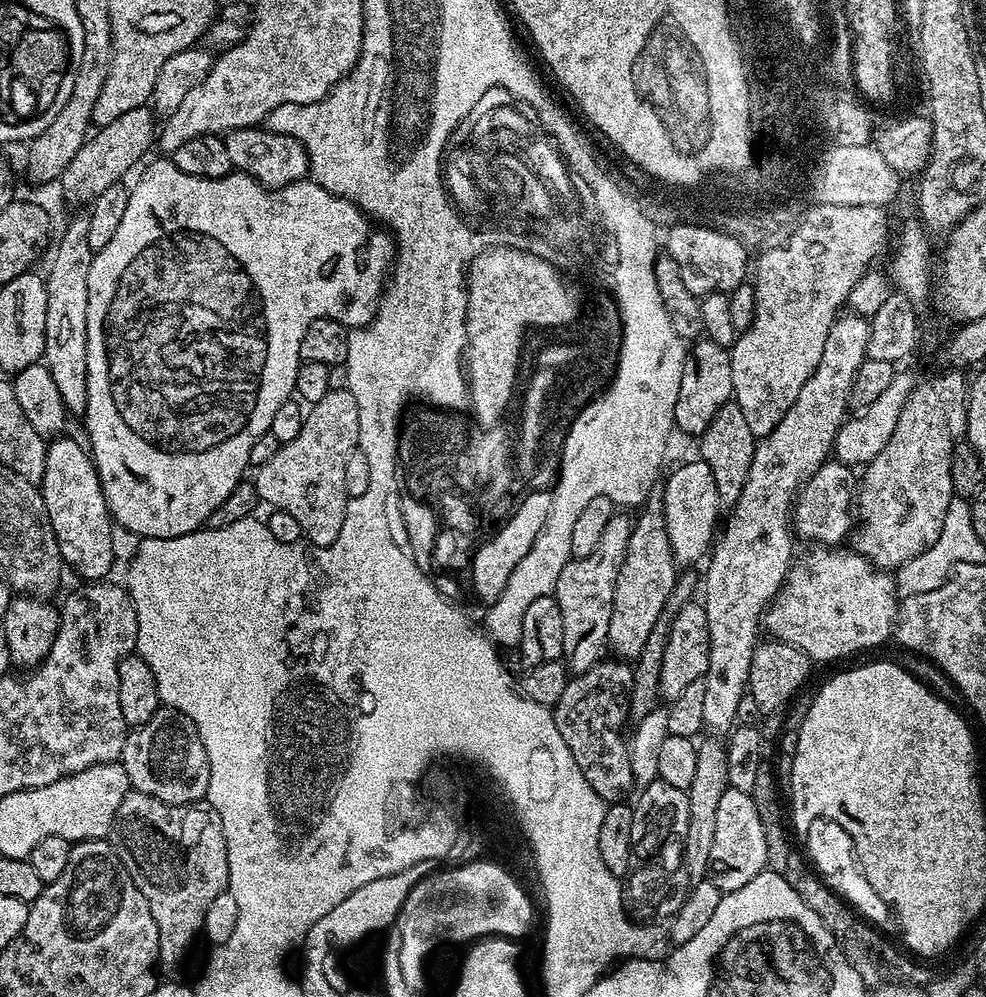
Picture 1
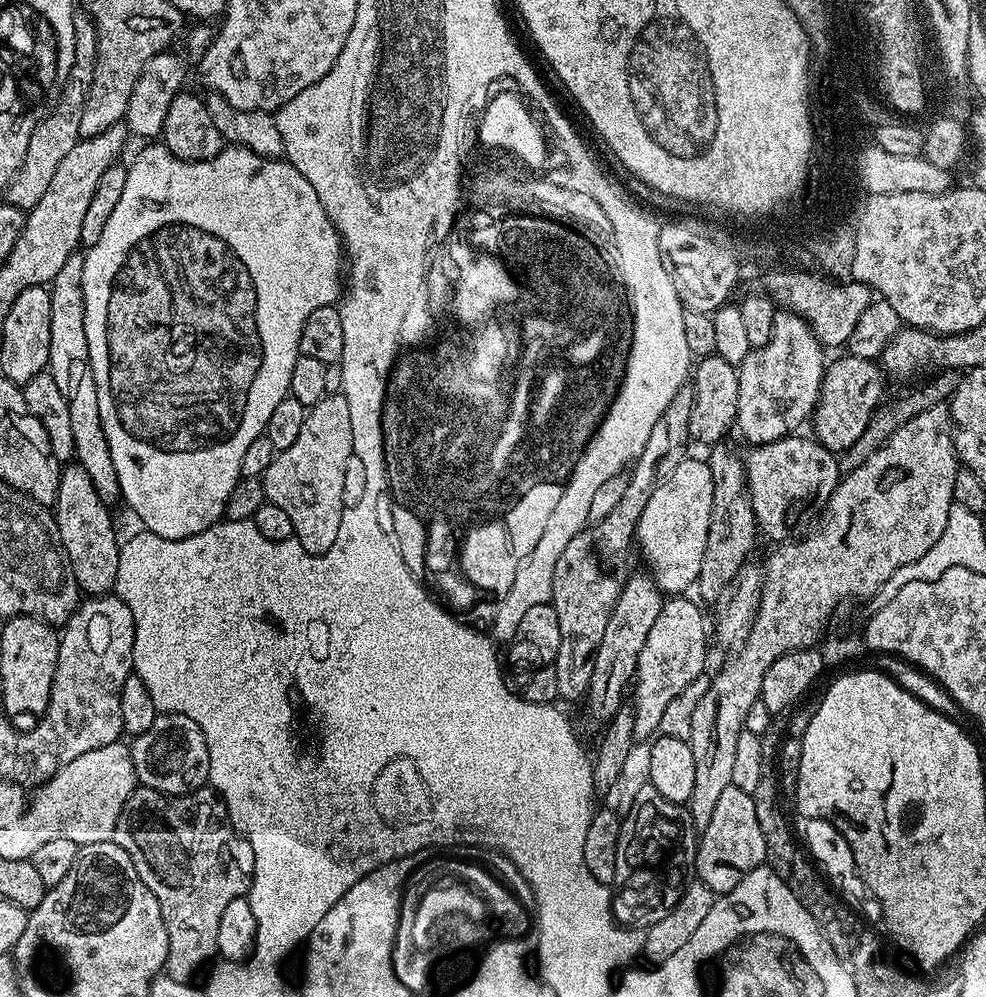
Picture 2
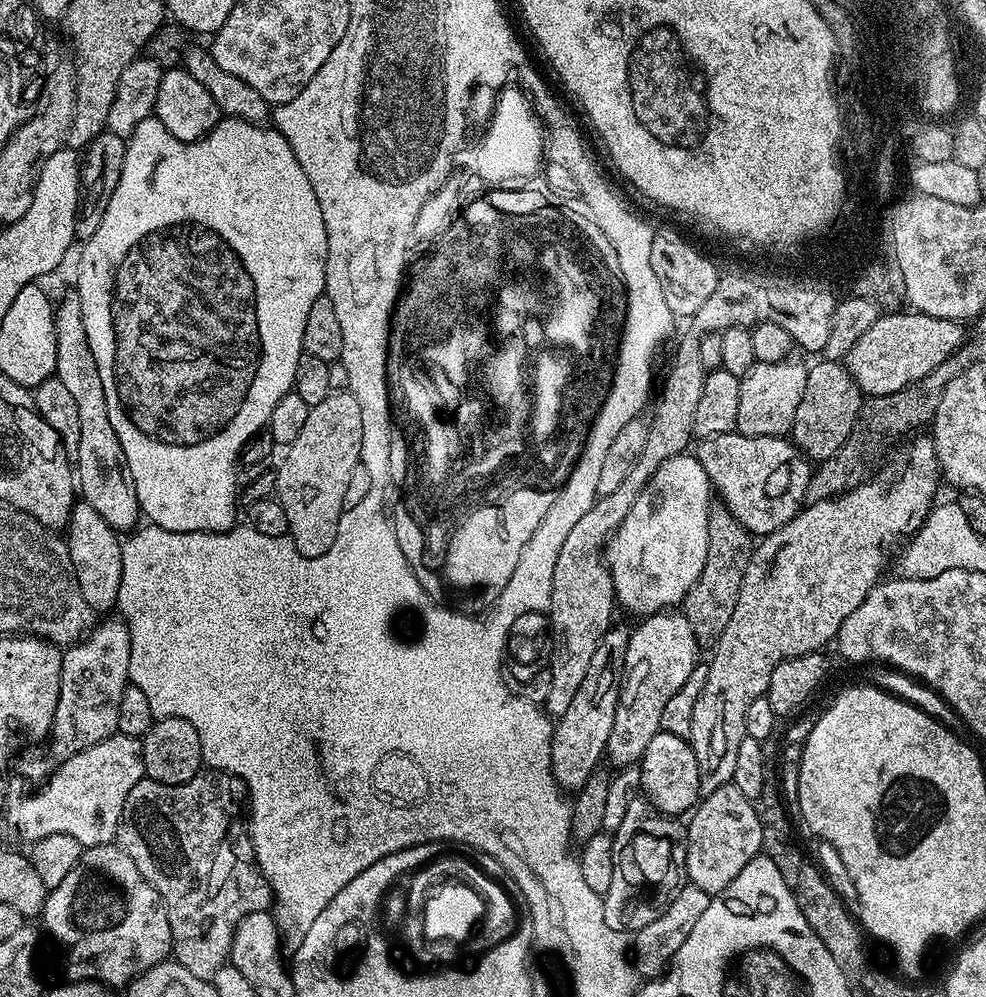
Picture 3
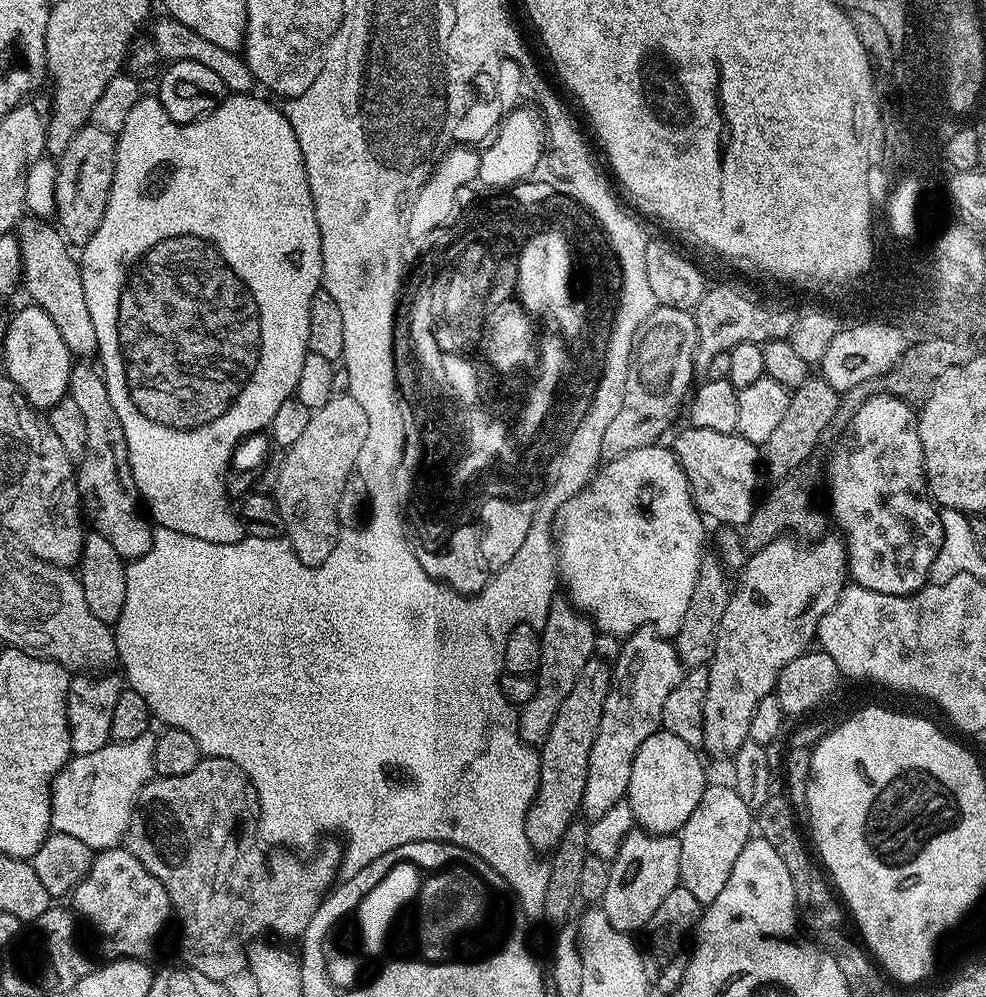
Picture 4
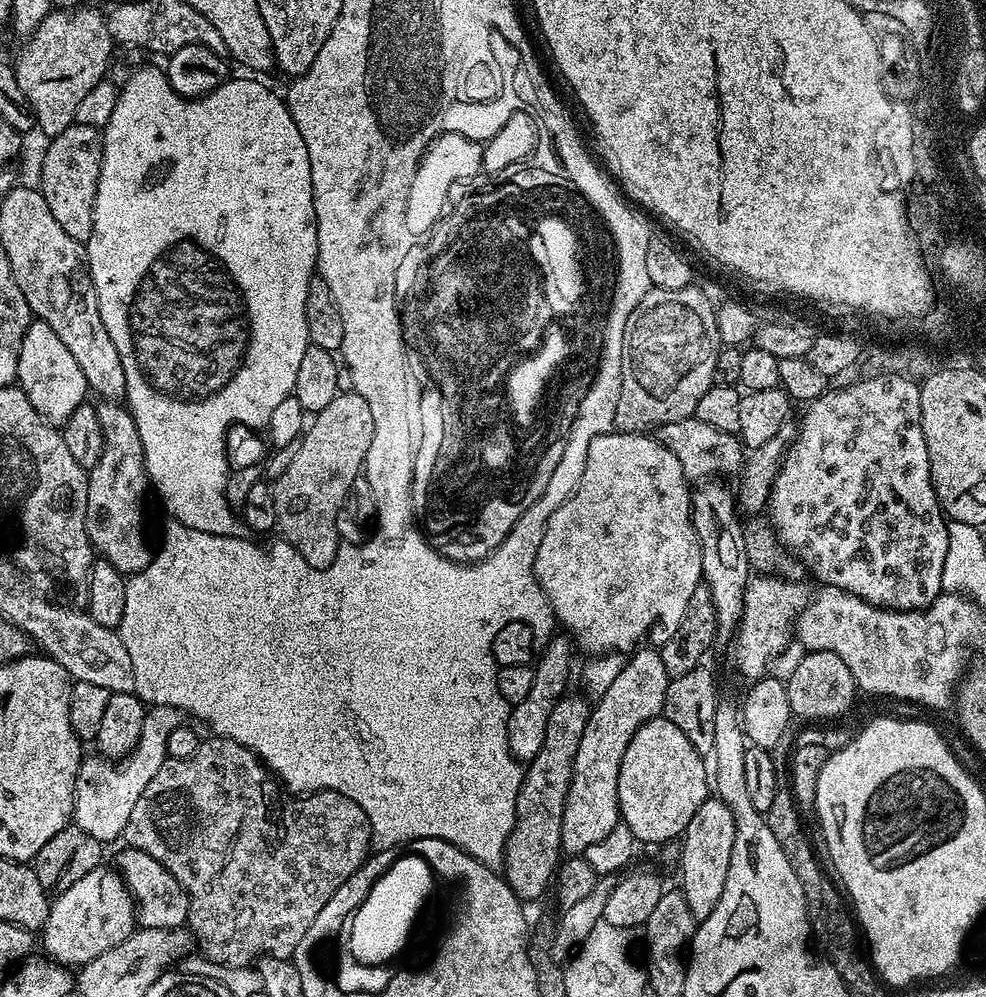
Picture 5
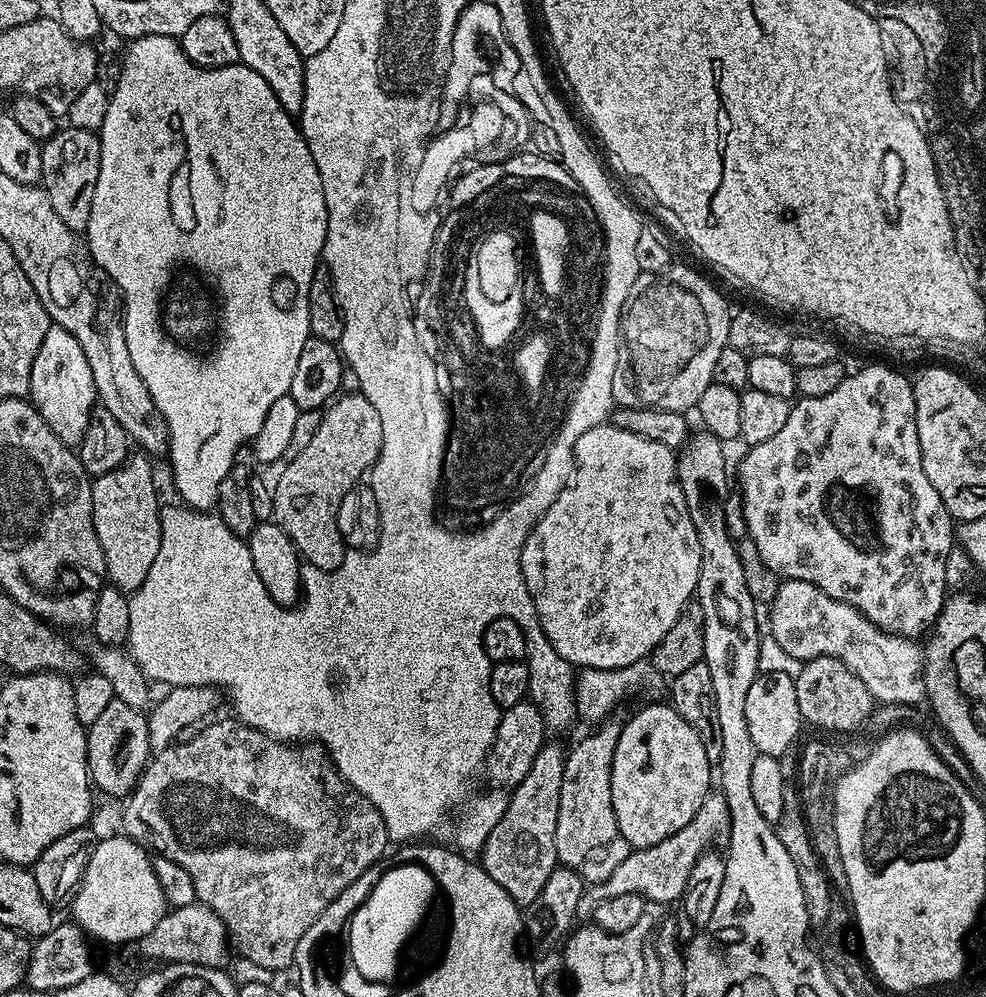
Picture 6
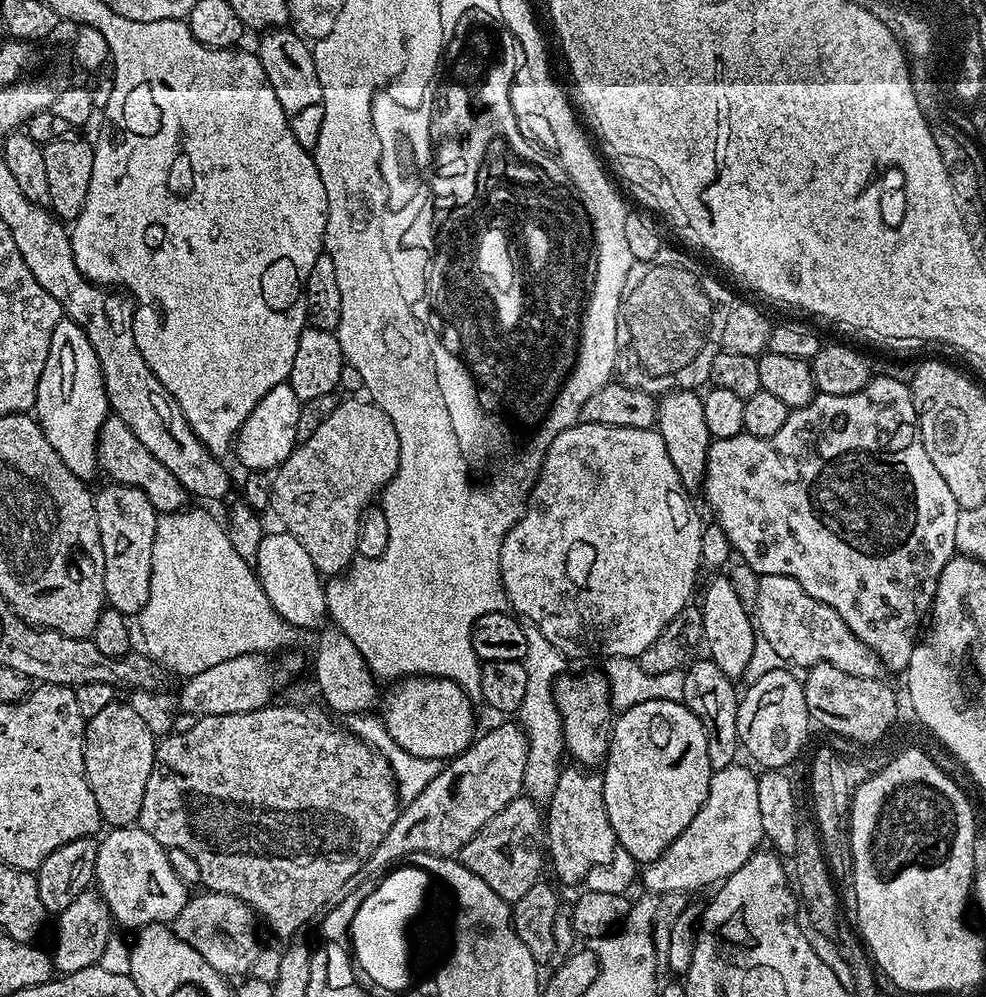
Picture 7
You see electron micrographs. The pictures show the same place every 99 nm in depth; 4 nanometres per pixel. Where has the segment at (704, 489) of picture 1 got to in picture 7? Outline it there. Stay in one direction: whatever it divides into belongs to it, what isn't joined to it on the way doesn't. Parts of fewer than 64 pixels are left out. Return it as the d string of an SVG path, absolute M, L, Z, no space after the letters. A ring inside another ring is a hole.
M577 422L572 428L562 430L556 435L554 442L550 442L548 451L544 454L536 485L532 487L526 501L523 516L508 531L502 542L500 583L504 585L511 611L536 626L565 658L588 656L591 652L596 656L604 656L603 658L638 658L642 650L646 650L646 646L650 646L650 642L654 642L654 638L658 638L658 634L666 630L666 622L670 622L670 618L674 618L674 614L678 614L678 610L682 610L693 599L696 571L700 568L700 555L704 552L704 528L700 525L700 516L696 513L692 500L693 497L678 478L678 470L674 470L674 462L670 462L670 454L666 454L666 442L662 442L656 428L619 428Z

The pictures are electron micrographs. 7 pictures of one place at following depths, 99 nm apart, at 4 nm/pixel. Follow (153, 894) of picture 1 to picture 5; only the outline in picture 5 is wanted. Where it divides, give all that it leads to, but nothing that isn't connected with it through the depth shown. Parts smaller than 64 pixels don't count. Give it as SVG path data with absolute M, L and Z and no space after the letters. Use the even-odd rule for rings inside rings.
M212 736L201 739L198 750L194 750L190 758L169 759L165 762L162 770L158 770L158 774L150 778L150 786L142 790L142 798L138 798L134 810L130 810L130 818L126 822L123 835L127 847L146 850L150 858L158 858L158 862L162 862L162 866L166 866L166 870L170 870L170 874L178 878L178 882L188 895L187 927L194 937L195 947L197 949L200 947L201 954L212 964L225 964L228 968L244 968L247 964L255 965L265 956L273 956L279 960L291 958L298 950L298 942L302 942L306 930L310 930L314 918L318 918L322 906L330 902L334 890L338 890L338 886L342 886L342 882L346 882L346 878L350 878L350 874L354 874L354 870L358 870L358 866L362 866L373 851L372 827L358 802L337 792L310 792L297 799L300 801L294 808L284 813L284 804L280 801L280 792L276 786L278 787L277 781L270 778L262 762L248 748L225 736Z

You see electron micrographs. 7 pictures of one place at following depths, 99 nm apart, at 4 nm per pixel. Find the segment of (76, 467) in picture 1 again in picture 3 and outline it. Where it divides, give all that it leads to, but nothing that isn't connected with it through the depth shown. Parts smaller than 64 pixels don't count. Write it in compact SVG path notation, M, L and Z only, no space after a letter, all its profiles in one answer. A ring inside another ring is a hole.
M77 502L73 504L72 513L68 519L66 539L70 562L74 562L74 574L78 578L78 590L82 590L82 598L86 598L93 613L104 614L100 612L106 611L107 608L115 609L118 590L122 586L122 550L120 549L122 540L116 529L108 525L106 518L102 518L102 514L98 514L98 510L94 510L94 506Z

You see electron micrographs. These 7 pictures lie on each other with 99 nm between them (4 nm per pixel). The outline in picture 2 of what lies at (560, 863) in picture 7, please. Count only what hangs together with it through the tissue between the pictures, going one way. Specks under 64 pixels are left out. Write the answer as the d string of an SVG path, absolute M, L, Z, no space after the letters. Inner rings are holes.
M676 594L671 598L665 599L662 610L658 614L658 619L654 621L654 626L650 626L650 634L646 637L646 642L642 645L642 652L638 654L638 664L636 666L636 674L634 677L634 688L636 684L636 693L632 696L632 701L630 701L630 707L632 713L634 714L634 734L636 735L637 741L644 742L649 738L655 737L660 730L660 723L662 722L662 714L666 710L668 703L676 697L681 690L686 690L686 686L690 686L690 682L694 682L694 678L705 675L706 668L704 668L704 663L708 660L708 640L710 644L710 636L704 633L704 616L700 613L700 608L692 600L687 600L689 597L684 594Z

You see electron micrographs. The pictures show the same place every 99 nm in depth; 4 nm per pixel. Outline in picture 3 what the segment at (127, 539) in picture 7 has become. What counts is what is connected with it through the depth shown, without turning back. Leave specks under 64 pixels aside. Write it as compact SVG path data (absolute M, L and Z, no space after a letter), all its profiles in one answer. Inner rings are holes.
M68 290L54 308L56 314L56 341L58 358L54 375L65 384L66 390L78 402L78 423L82 439L78 442L78 458L74 472L78 477L78 492L83 503L94 506L102 518L117 533L128 534L137 527L142 513L134 490L134 478L130 478L130 466L126 466L126 454L122 454L122 442L110 426L110 410L106 410L106 393L102 378L98 375L98 362L94 362L94 350L90 350L90 338L86 338L86 322L82 322L82 302L75 290Z

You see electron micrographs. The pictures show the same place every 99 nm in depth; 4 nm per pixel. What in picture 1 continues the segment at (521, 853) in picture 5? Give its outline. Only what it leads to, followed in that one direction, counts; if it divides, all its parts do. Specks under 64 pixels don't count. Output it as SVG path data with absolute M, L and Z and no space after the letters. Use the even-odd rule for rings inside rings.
M649 499L647 508L648 512L635 517L632 525L624 561L618 570L614 586L614 602L610 614L608 648L613 657L628 662L635 661L642 654L642 646L646 646L646 638L650 638L650 630L654 630L666 606L666 598L670 598L670 590L674 590L678 575L678 565L672 558L672 547L665 526L663 499Z

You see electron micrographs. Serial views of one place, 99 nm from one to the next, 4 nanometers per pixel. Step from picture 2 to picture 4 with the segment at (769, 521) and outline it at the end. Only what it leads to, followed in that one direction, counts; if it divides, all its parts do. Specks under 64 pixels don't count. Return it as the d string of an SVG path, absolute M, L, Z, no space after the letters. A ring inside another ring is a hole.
M684 426L676 436L674 451L692 488L692 500L701 514L709 521L717 520L715 523L720 526L748 523L758 503L756 487L760 484L760 472L762 476L762 452L757 445L735 432L718 434L718 430Z

